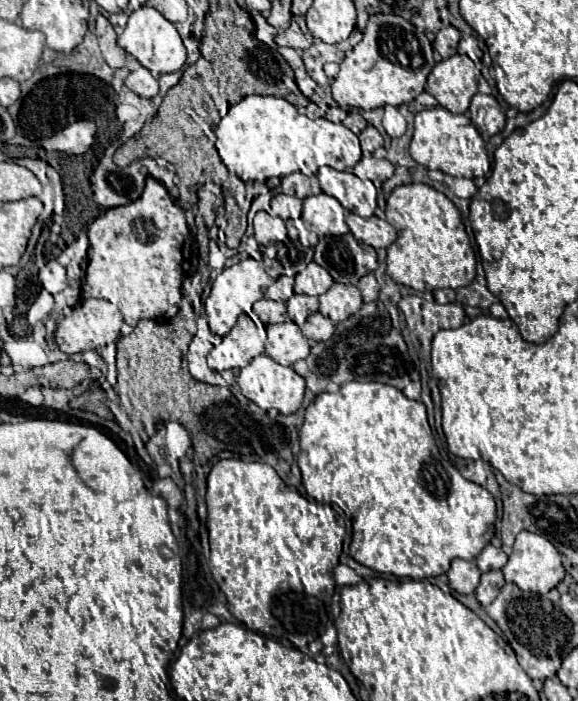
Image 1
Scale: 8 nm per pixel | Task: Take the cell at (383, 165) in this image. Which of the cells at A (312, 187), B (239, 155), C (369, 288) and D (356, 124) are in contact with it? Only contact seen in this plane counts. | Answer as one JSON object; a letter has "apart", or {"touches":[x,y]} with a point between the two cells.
{"A":"apart","B":{"touches":[354,166]},"C":"apart","D":"apart"}

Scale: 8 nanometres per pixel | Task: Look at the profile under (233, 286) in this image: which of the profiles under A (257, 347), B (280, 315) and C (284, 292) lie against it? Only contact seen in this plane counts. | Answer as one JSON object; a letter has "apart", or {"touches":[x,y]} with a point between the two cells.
{"A":{"touches":[236,321]},"B":{"touches":[254,303]},"C":{"touches":[267,288]}}

